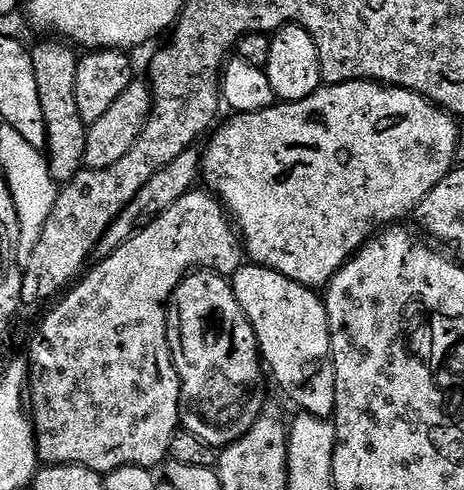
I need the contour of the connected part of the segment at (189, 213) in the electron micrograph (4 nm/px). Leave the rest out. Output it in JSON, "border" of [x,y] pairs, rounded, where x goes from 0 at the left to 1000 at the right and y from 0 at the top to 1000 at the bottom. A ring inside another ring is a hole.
{"border":[[[416,388],[399,396],[392,404],[384,404],[384,412],[375,412],[375,420],[366,420],[366,429],[351,433],[351,437],[343,441],[338,449],[317,451],[317,455],[313,455],[308,463],[295,469],[269,498],[254,502],[254,510],[246,510],[246,518],[222,524],[222,529],[213,533],[216,541],[211,541],[207,549],[200,545],[196,553],[192,553],[188,561],[183,561],[179,569],[170,573],[170,578],[149,588],[144,596],[136,598],[134,610],[119,622],[123,629],[116,631],[114,637],[108,639],[95,655],[88,657],[86,671],[80,673],[78,688],[73,688],[69,694],[69,727],[65,724],[65,855],[78,878],[78,920],[82,924],[84,937],[93,941],[97,949],[110,951],[114,947],[166,947],[179,955],[192,955],[205,963],[231,967],[235,963],[244,963],[246,959],[254,959],[263,951],[289,951],[291,947],[295,947],[300,955],[334,957],[338,953],[336,947],[347,945],[345,949],[351,949],[356,941],[364,937],[366,924],[371,920],[371,896],[377,894],[384,876],[390,871],[390,863],[388,759],[379,751],[379,737],[375,733],[375,720],[371,714],[371,698],[366,692],[366,680],[362,676],[362,622],[371,618],[371,602],[375,600],[375,592],[386,584],[386,580],[392,578],[392,573],[397,573],[399,563],[425,551],[455,551],[459,555],[472,555],[485,565],[498,567],[498,563],[509,557],[515,547],[524,547],[530,537],[530,508],[522,496],[522,484],[515,471],[511,471],[511,467],[504,463],[502,451],[494,447],[491,427],[483,422],[472,402],[468,402],[455,390],[431,390],[433,388]]]}

